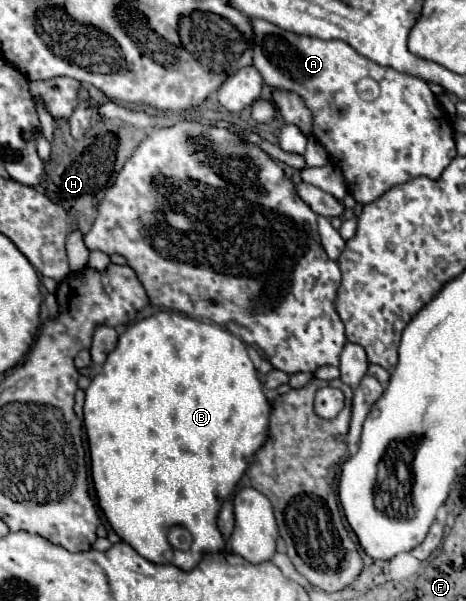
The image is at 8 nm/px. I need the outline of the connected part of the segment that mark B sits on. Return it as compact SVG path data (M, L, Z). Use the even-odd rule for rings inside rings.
M160 311L148 319L140 319L132 325L128 325L126 333L122 333L118 339L116 349L108 355L102 371L92 379L90 387L86 389L86 401L84 401L84 429L88 435L88 449L90 449L90 461L92 461L92 483L94 483L94 491L98 497L98 505L100 505L102 513L106 515L108 523L112 525L112 529L116 531L116 535L122 541L126 541L128 545L132 545L144 559L148 559L152 563L170 563L184 571L194 569L196 563L200 563L200 559L206 555L206 551L224 549L224 539L216 527L216 517L218 517L218 511L220 511L224 499L234 493L252 455L266 441L268 415L270 415L270 403L264 395L262 383L258 379L258 371L254 369L254 365L248 357L246 345L238 337L228 333L226 329L222 329L214 323L180 317L178 313L168 313L168 311ZM174 525L186 527L190 531L192 547L188 551L174 549L168 543L168 531Z

